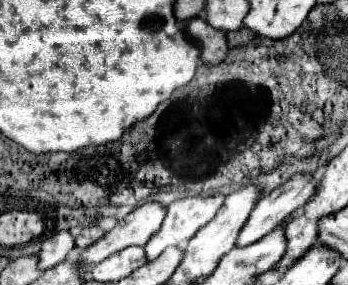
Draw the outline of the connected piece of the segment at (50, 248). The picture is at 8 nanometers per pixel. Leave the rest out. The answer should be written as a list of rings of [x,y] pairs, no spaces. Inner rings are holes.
[[[59,231],[53,237],[45,239],[39,251],[39,269],[51,269],[65,261],[69,251],[75,247],[75,241],[69,231]]]

